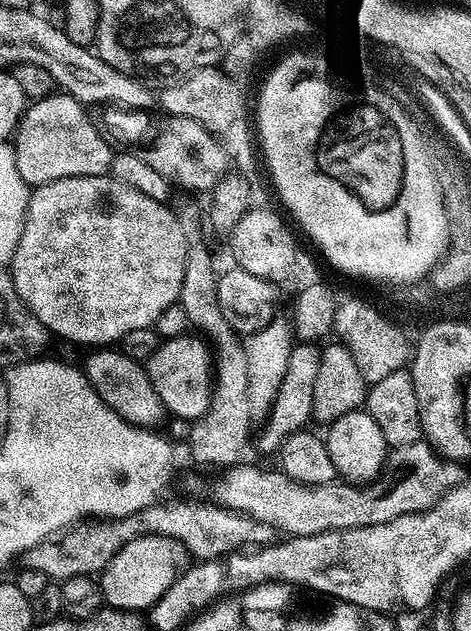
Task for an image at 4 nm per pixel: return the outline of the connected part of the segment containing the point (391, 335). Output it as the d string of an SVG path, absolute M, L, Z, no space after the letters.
M351 298L335 305L331 331L335 339L348 349L356 363L365 385L371 386L382 382L386 374L394 374L405 367L410 356L410 340L404 337L405 330L394 321L387 321L377 316L377 311L363 304L355 304Z

